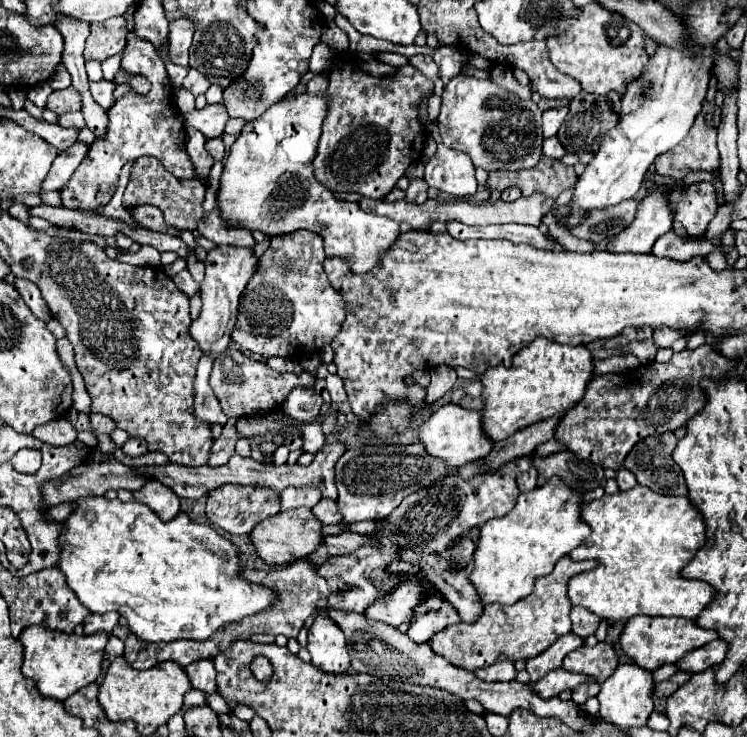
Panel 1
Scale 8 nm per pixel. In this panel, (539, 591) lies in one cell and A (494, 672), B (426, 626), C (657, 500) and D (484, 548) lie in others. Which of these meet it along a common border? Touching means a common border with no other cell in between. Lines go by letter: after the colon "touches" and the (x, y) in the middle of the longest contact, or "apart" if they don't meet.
A: touches (494, 662)
B: touches (443, 630)
C: touches (579, 572)
D: touches (533, 587)

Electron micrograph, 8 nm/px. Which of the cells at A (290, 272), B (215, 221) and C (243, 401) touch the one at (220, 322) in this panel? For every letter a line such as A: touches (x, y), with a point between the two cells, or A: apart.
A: touches (239, 301)
B: touches (234, 246)
C: touches (222, 352)

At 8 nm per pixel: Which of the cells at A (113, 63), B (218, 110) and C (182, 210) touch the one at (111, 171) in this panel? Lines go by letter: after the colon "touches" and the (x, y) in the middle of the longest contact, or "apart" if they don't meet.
A: touches (121, 58)
B: touches (183, 120)
C: touches (164, 167)

